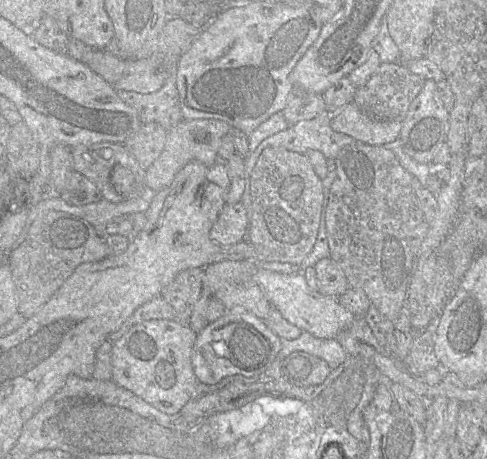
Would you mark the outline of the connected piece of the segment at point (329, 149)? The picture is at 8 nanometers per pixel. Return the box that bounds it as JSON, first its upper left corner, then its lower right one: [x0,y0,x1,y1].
[262,109,356,159]

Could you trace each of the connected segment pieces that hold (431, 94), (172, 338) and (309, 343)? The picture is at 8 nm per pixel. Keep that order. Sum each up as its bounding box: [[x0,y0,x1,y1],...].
[[390,79,455,164],[111,319,199,413],[277,331,349,369]]

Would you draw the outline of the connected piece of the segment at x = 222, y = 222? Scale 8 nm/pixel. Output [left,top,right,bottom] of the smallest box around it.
[210,200,249,246]

